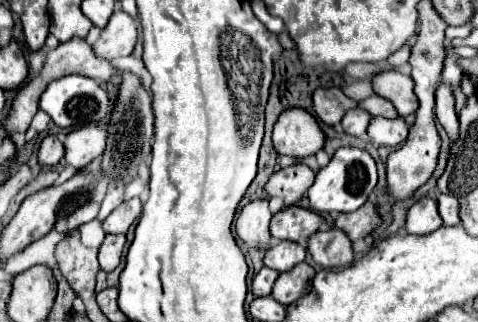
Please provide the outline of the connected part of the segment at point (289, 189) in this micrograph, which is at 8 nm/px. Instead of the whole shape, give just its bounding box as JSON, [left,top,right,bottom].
[266,164,316,206]

